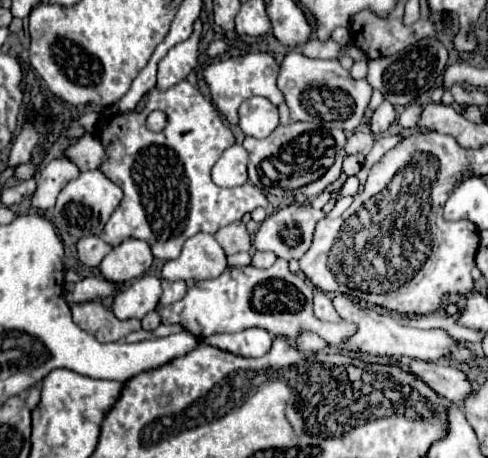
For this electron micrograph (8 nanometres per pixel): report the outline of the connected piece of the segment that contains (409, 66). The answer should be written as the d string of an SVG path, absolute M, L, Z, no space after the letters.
M425 38L419 40L413 48L401 50L393 56L385 56L379 60L371 60L369 62L369 72L367 72L367 82L381 90L381 94L393 102L393 106L407 106L411 102L415 102L415 98L419 94L429 92L431 88L435 88L435 84L441 78L441 72L445 72L447 68L447 48L441 40L437 38Z

